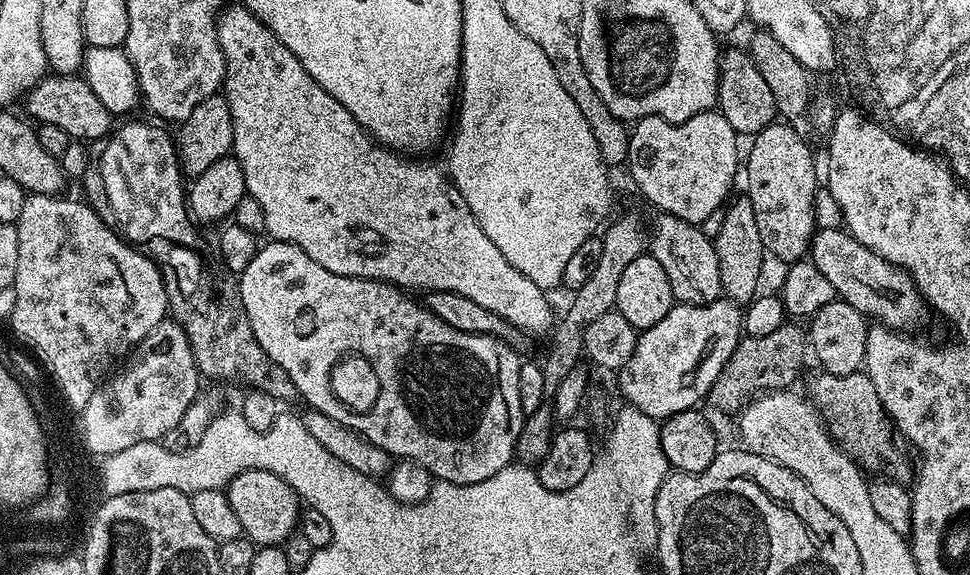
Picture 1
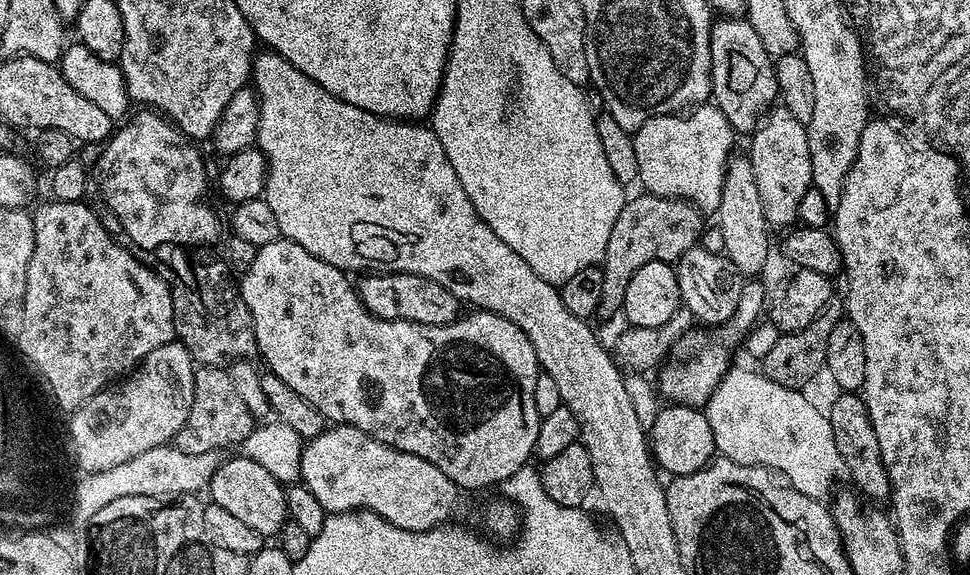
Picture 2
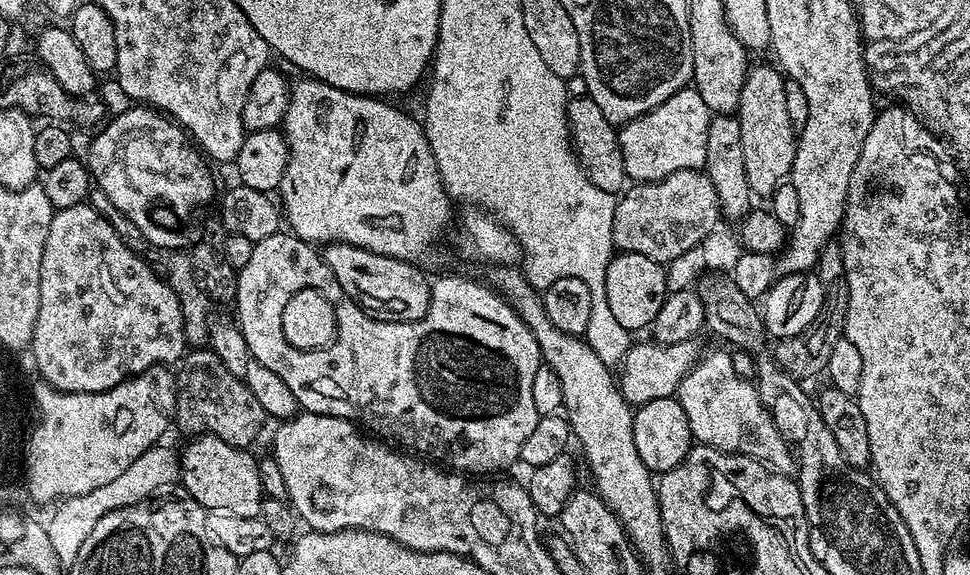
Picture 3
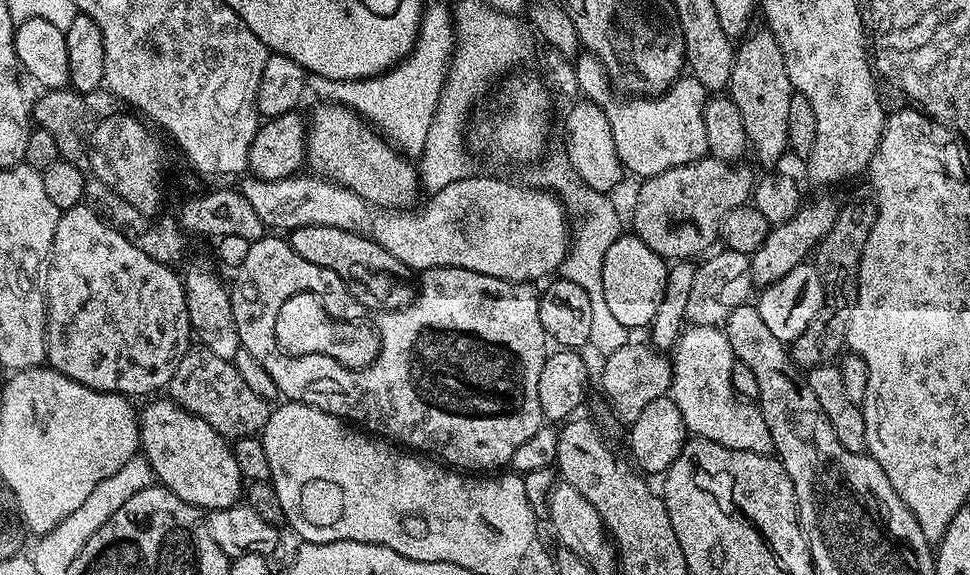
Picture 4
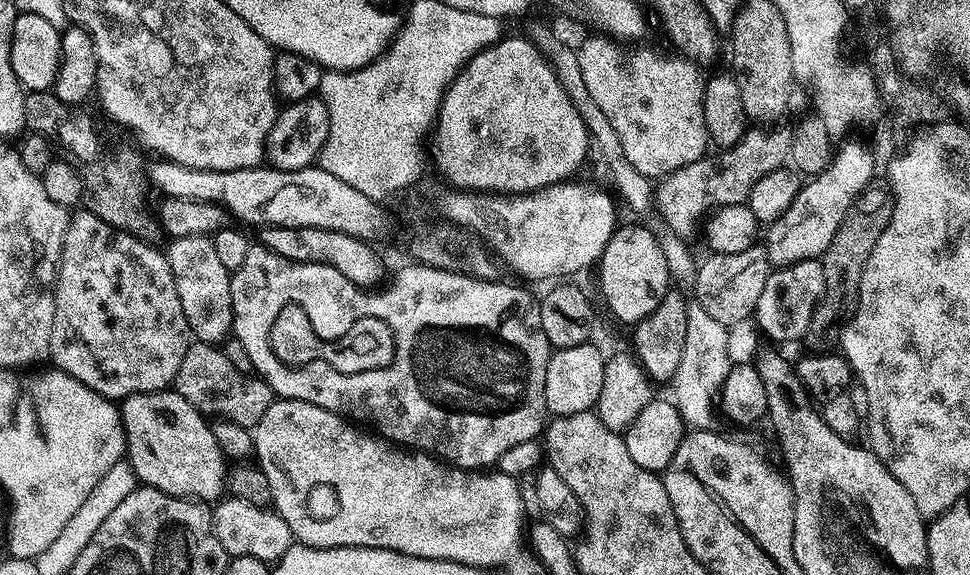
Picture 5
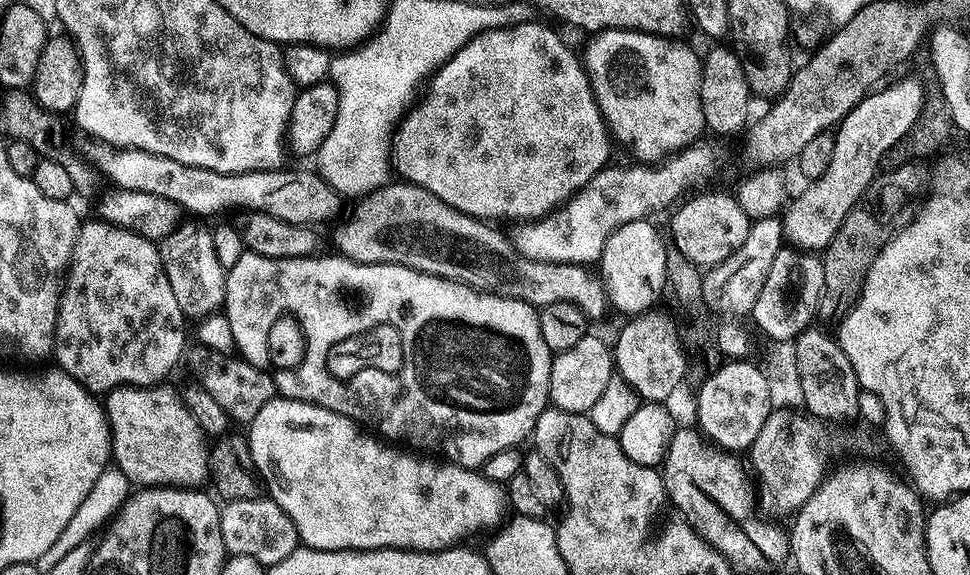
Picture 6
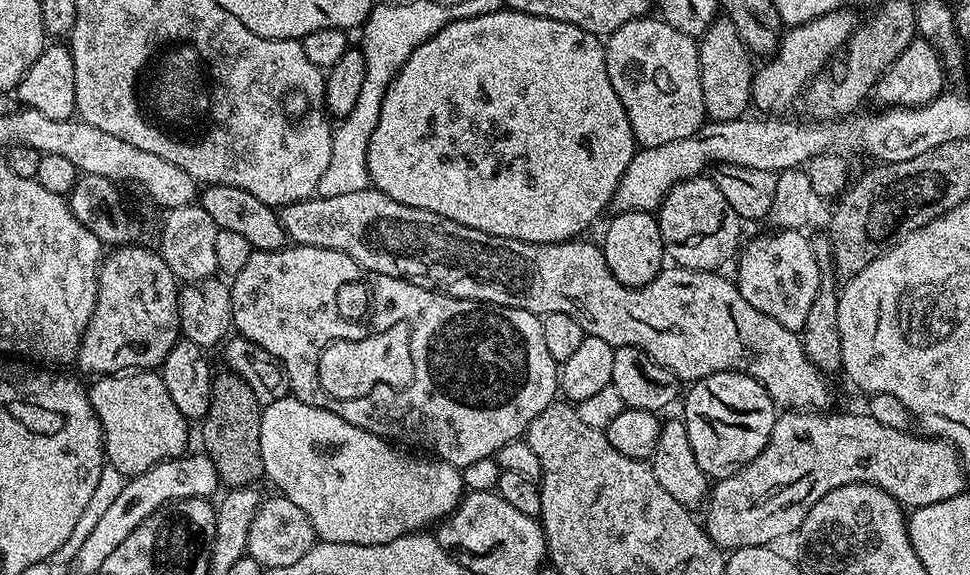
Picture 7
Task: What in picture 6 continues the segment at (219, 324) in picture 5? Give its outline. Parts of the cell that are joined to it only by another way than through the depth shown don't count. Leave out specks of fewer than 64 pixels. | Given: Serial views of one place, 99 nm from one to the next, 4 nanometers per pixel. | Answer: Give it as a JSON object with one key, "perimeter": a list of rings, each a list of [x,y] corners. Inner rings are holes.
{"perimeter":[[[200,220],[189,221],[183,221],[158,247],[163,268],[181,310],[188,318],[199,318],[223,307],[227,273],[215,257],[212,228]]]}

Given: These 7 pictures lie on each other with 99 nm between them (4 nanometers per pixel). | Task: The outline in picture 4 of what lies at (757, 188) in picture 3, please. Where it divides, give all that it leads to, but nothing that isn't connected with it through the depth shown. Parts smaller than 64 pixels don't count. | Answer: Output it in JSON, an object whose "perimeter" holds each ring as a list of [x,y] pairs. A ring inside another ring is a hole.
{"perimeter":[[[752,30],[739,41],[735,53],[730,95],[742,114],[742,126],[748,135],[750,152],[756,155],[756,160],[760,164],[779,165],[776,163],[783,158],[784,152],[786,156],[789,151],[790,98],[794,91],[786,74],[782,50],[772,32]]]}

